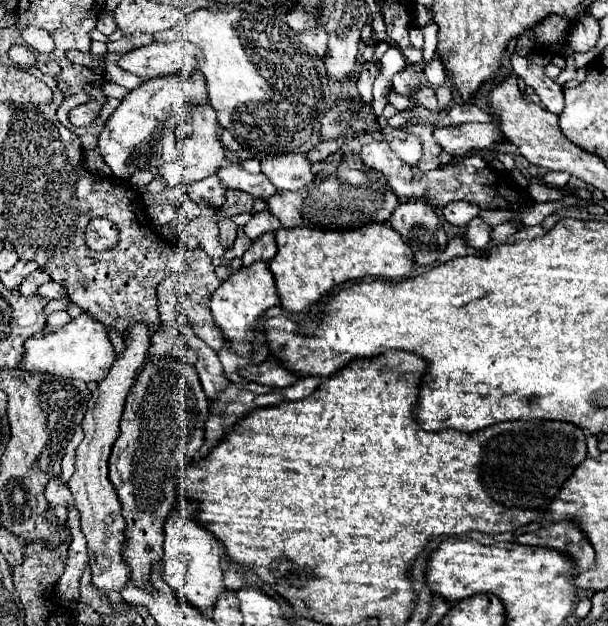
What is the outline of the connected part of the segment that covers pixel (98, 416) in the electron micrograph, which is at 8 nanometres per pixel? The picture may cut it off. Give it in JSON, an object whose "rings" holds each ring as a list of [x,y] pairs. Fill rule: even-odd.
{"rings":[[[134,324],[130,328],[130,336],[124,342],[126,350],[118,360],[114,360],[108,376],[98,382],[98,390],[92,392],[92,398],[88,402],[88,410],[82,422],[84,428],[84,440],[76,448],[76,472],[72,474],[68,488],[74,496],[76,510],[80,512],[80,526],[82,534],[86,536],[86,546],[88,546],[88,566],[92,570],[92,584],[102,592],[120,592],[128,580],[130,580],[130,570],[122,558],[122,536],[126,522],[120,514],[120,502],[118,496],[108,480],[108,460],[110,450],[114,446],[114,440],[118,438],[120,430],[120,416],[124,412],[124,400],[128,396],[128,390],[134,384],[134,376],[138,376],[142,362],[146,360],[146,352],[150,348],[150,330],[146,324]]]}

